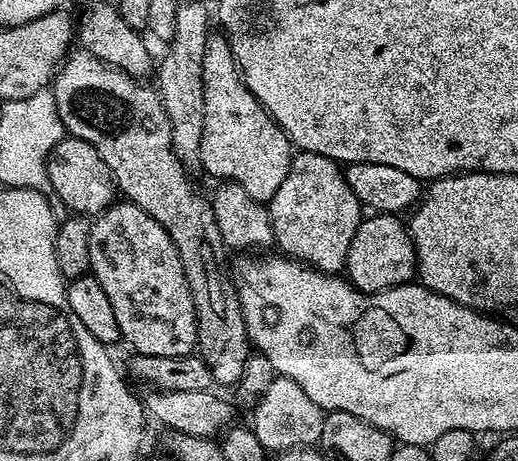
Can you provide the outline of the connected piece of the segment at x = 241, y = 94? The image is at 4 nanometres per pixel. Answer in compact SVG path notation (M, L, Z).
M210 34L207 49L203 53L203 141L201 142L201 167L209 170L217 181L237 183L255 201L268 204L275 197L275 189L283 185L283 177L287 177L289 166L293 164L295 148L285 136L285 130L277 124L242 79L229 42L224 34Z

